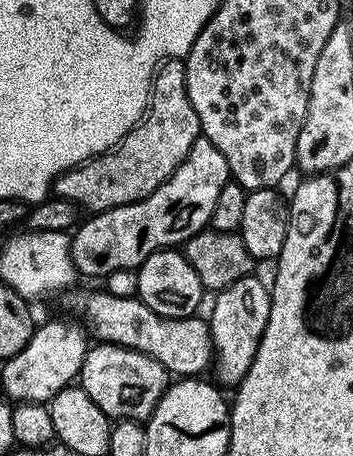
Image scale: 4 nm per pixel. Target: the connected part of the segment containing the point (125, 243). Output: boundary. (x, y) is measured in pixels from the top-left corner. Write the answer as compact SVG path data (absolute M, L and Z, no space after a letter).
M204 136L197 138L180 168L149 198L94 213L72 231L69 247L78 275L104 276L116 270L136 270L143 264L143 260L147 260L147 256L151 256L156 250L180 247L188 238L210 225L209 217L215 209L215 199L218 198L219 192L223 192L223 184L230 181L230 178L229 165L227 160L223 160L223 152L219 152L219 148L215 148L215 144L211 144Z

